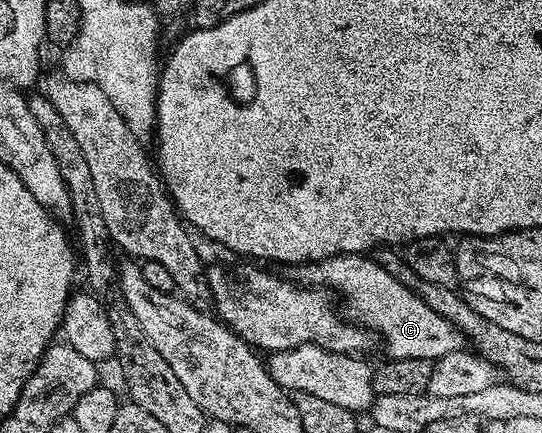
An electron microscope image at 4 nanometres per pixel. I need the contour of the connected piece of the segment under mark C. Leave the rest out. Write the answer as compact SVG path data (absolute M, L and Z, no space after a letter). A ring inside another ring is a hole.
M338 253L323 261L311 261L293 270L292 277L303 287L321 287L331 294L342 296L341 304L350 305L349 316L357 324L382 336L386 349L392 356L403 361L429 361L463 348L462 333L444 315L436 315L428 303L408 288L397 277L393 277L370 255L361 253Z

